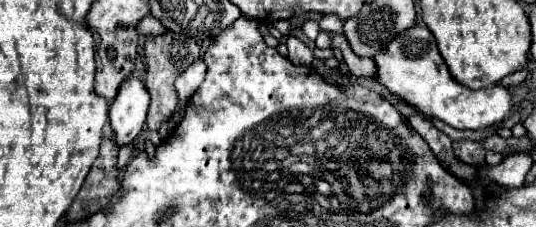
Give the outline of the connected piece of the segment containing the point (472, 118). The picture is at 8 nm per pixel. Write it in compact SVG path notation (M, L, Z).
M415 25L395 35L395 39L385 45L379 55L373 57L373 61L377 65L375 79L383 87L387 87L391 95L395 95L399 101L413 107L421 115L439 119L455 129L487 129L499 125L511 109L511 95L503 85L491 85L479 91L471 91L459 85L451 77L437 49L437 41L427 27Z

